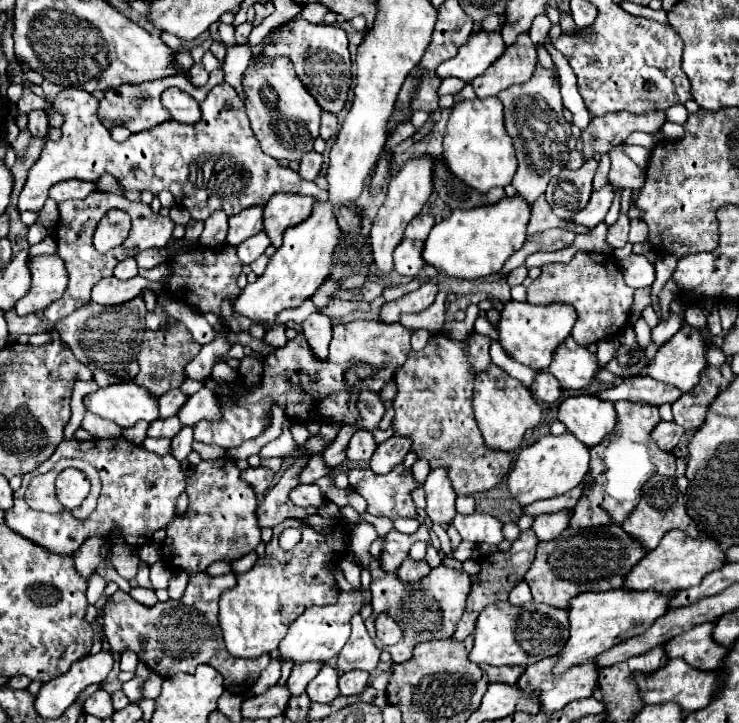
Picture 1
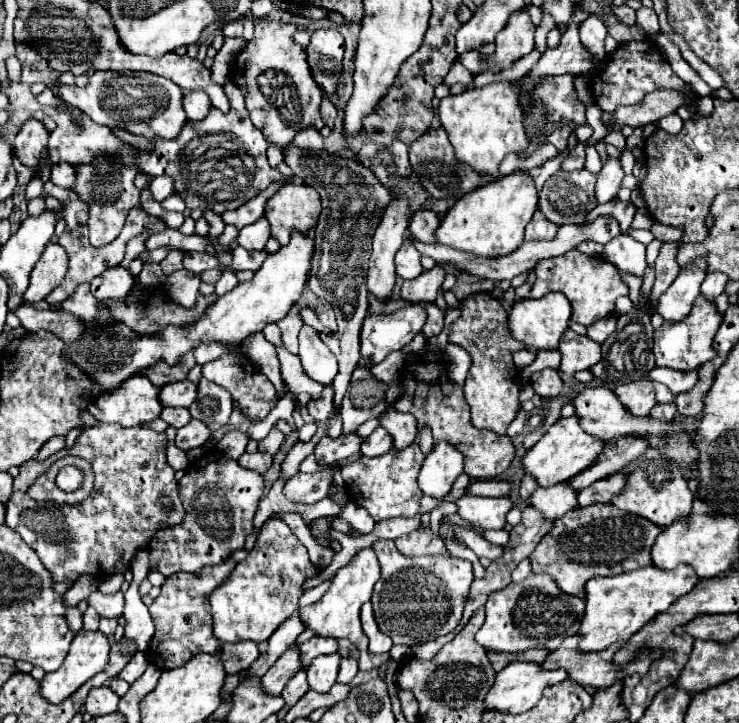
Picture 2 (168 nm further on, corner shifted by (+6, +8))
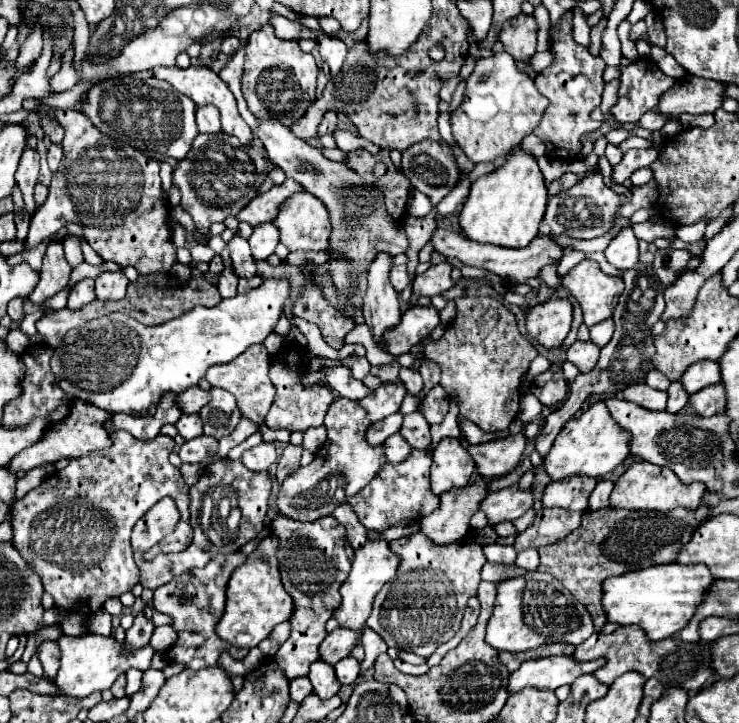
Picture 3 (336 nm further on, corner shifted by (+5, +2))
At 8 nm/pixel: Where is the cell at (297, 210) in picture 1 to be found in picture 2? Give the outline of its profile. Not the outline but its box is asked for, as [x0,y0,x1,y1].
[264,182,320,244]

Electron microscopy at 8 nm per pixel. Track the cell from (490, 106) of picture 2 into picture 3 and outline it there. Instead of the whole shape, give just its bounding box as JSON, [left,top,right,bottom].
[451,52,549,164]

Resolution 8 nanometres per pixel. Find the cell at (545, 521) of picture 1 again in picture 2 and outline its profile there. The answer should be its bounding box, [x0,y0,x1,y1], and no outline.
[530,484,578,520]

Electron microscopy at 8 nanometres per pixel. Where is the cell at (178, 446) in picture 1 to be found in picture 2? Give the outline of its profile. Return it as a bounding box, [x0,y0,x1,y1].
[176,420,210,450]

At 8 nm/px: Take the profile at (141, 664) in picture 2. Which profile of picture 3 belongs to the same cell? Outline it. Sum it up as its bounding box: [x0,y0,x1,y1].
[127,668,143,696]

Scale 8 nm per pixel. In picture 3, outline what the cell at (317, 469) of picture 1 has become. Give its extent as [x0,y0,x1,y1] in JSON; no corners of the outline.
[367,412,403,446]

